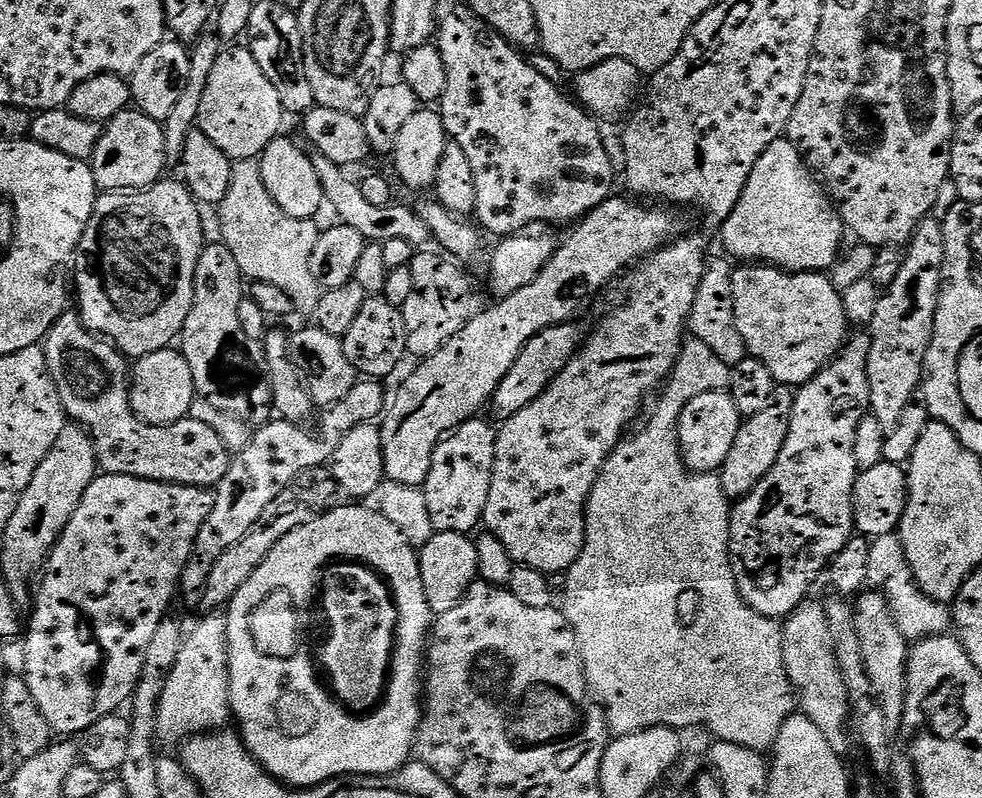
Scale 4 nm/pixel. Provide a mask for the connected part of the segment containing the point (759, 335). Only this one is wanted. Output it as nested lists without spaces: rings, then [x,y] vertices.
[[[748,262],[732,274],[734,321],[747,355],[760,360],[774,374],[777,385],[810,382],[829,364],[849,335],[844,297],[819,271],[790,272],[763,262]]]

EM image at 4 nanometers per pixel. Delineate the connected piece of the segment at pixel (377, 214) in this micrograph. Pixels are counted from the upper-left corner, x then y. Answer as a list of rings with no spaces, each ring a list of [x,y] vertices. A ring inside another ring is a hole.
[[[316,154],[312,156],[314,168],[318,170],[318,182],[322,182],[324,199],[327,207],[336,211],[335,219],[339,223],[351,226],[358,230],[366,242],[383,242],[390,238],[402,238],[403,241],[410,242],[413,246],[424,246],[430,240],[430,233],[426,222],[417,216],[415,207],[407,208],[404,204],[393,202],[386,206],[374,206],[360,189],[359,183],[347,176],[345,169],[341,165],[330,162],[330,158]]]

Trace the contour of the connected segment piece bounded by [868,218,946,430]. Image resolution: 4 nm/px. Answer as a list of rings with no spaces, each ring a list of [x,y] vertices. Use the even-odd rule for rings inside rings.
[[[929,218],[920,223],[915,235],[912,236],[906,248],[902,262],[902,270],[898,270],[898,278],[883,293],[884,296],[875,301],[872,309],[870,335],[870,358],[868,359],[868,377],[870,378],[870,415],[878,418],[886,430],[898,426],[902,412],[906,406],[913,403],[912,396],[921,391],[922,381],[926,375],[924,363],[928,347],[932,341],[934,318],[940,301],[940,289],[944,286],[944,259],[946,258],[946,242],[944,241],[944,226],[939,219]]]

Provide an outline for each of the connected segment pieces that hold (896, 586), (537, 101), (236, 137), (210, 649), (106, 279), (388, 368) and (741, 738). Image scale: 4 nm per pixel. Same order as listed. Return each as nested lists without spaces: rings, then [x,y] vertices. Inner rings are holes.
[[[896,532],[882,534],[872,540],[870,548],[870,574],[868,583],[873,589],[883,592],[892,607],[898,628],[910,642],[928,640],[931,636],[945,635],[953,627],[952,609],[938,602],[921,590],[908,564],[904,546]]]
[[[464,6],[454,9],[453,12],[447,12],[443,13],[438,24],[438,47],[442,54],[442,62],[446,62],[446,94],[438,102],[438,111],[448,131],[449,141],[462,146],[462,151],[466,153],[466,158],[474,170],[474,183],[478,185],[478,206],[474,216],[479,227],[485,233],[493,232],[496,238],[503,238],[514,236],[517,232],[531,229],[533,226],[568,223],[571,225],[587,216],[590,210],[594,210],[602,202],[609,200],[614,194],[612,183],[615,182],[616,176],[612,173],[612,156],[604,145],[604,136],[600,133],[599,126],[596,125],[597,117],[589,109],[577,103],[571,95],[568,97],[560,84],[550,82],[550,78],[542,78],[542,74],[538,74],[538,70],[532,65],[531,59],[517,45],[511,44],[509,40],[497,34],[490,25],[482,22],[482,18],[478,18],[478,14],[474,14],[471,7]]]
[[[228,46],[223,49],[214,62],[214,70],[210,70],[210,79],[206,81],[206,90],[202,93],[202,110],[198,121],[199,131],[206,134],[212,142],[233,162],[237,160],[254,160],[261,156],[270,146],[270,142],[281,135],[286,113],[278,98],[278,90],[270,83],[270,78],[262,74],[262,66],[254,58],[247,46]]]
[[[204,614],[184,637],[184,645],[166,680],[162,702],[156,715],[161,737],[173,736],[179,742],[223,729],[232,716],[230,674],[228,673],[228,618],[224,614]]]
[[[168,179],[139,190],[101,191],[78,249],[79,255],[88,259],[88,264],[80,259],[75,261],[74,300],[80,303],[80,319],[85,328],[111,340],[128,358],[154,354],[175,345],[194,302],[194,274],[206,243],[204,220],[200,217],[202,208],[188,191],[187,184],[179,179]]]
[[[382,294],[369,296],[366,302],[362,302],[362,310],[359,312],[357,320],[350,325],[350,330],[346,330],[342,339],[346,358],[350,358],[350,366],[354,366],[356,373],[364,378],[385,378],[384,376],[394,375],[396,367],[403,362],[404,356],[409,355],[404,309],[394,306],[394,302],[390,302]]]
[[[695,338],[685,339],[684,347],[680,350],[680,361],[674,366],[664,387],[659,389],[655,397],[656,405],[653,406],[652,413],[651,408],[647,413],[648,421],[644,425],[641,423],[631,434],[625,435],[604,463],[604,469],[588,499],[588,510],[584,514],[584,552],[566,573],[568,581],[564,584],[564,592],[562,588],[562,611],[578,638],[588,686],[596,699],[603,704],[608,727],[616,736],[629,736],[647,728],[683,730],[699,724],[720,724],[721,737],[734,738],[735,743],[750,750],[767,753],[775,749],[778,734],[782,734],[782,726],[786,726],[786,722],[798,708],[796,693],[792,690],[792,683],[786,674],[786,662],[782,658],[784,629],[773,617],[758,614],[758,610],[748,605],[738,590],[730,550],[730,497],[725,494],[719,475],[692,472],[684,465],[684,454],[680,451],[680,415],[689,400],[698,398],[698,394],[723,392],[731,383],[732,368],[726,362],[718,358],[704,342]]]

